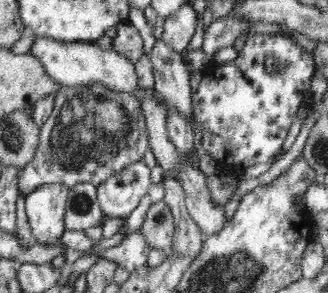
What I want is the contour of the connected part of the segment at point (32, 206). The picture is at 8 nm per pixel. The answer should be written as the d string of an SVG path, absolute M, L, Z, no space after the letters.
M44 184L25 196L28 225L35 243L56 247L64 235L65 203L69 187L62 184Z

